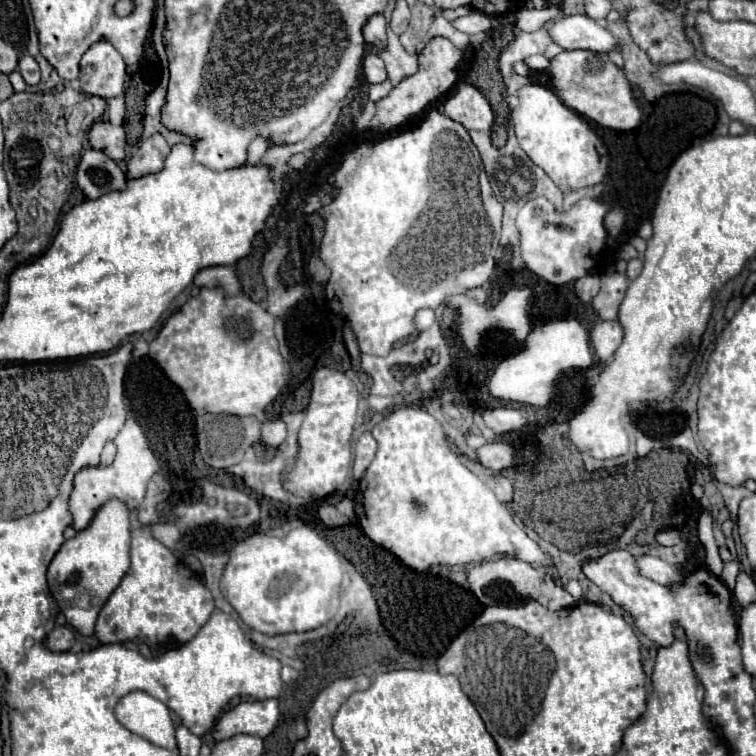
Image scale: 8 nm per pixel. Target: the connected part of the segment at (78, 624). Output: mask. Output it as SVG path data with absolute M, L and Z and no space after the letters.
M110 500L106 502L98 514L94 516L92 524L78 532L72 540L66 540L60 550L56 552L54 560L48 566L48 584L54 590L54 598L64 612L68 624L72 624L80 634L92 636L94 624L98 618L100 608L120 584L122 576L130 568L130 512L124 502Z

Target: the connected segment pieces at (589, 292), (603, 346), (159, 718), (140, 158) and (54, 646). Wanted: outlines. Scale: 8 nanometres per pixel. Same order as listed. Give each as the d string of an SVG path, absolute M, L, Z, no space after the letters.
M594 274L584 276L582 280L576 282L576 294L582 302L590 302L598 294L598 288L600 288L600 278Z
M600 322L590 330L590 344L594 348L594 354L602 362L610 362L616 348L622 344L624 332L620 324L614 322Z
M139 690L131 692L116 704L114 712L118 722L130 732L150 740L156 746L170 750L176 748L170 710L150 694Z
M154 134L146 138L136 154L128 162L128 178L140 178L146 174L156 174L164 168L164 160L170 154L170 144L162 134Z
M56 626L50 636L46 638L46 644L50 646L50 650L54 652L64 652L64 650L70 650L72 644L74 644L74 630L70 626Z

